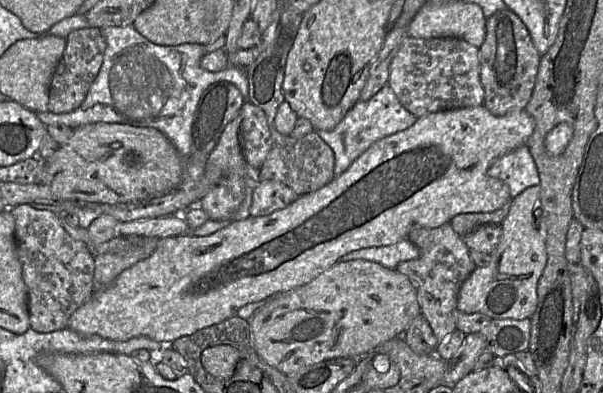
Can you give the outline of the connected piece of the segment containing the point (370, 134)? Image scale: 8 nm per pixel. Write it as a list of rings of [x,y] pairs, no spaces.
[[[388,84],[384,85],[369,100],[358,100],[343,119],[329,131],[316,131],[332,149],[335,158],[334,174],[342,174],[373,143],[412,126],[417,118],[398,100]]]

